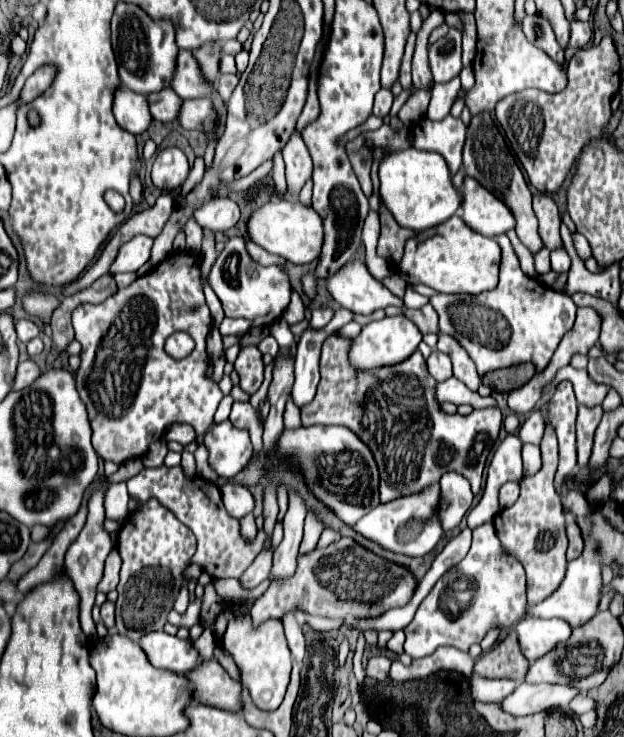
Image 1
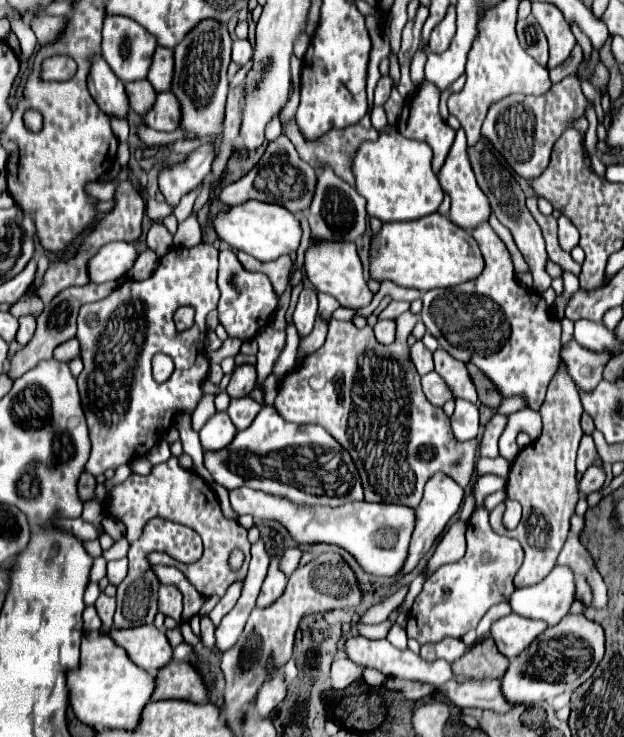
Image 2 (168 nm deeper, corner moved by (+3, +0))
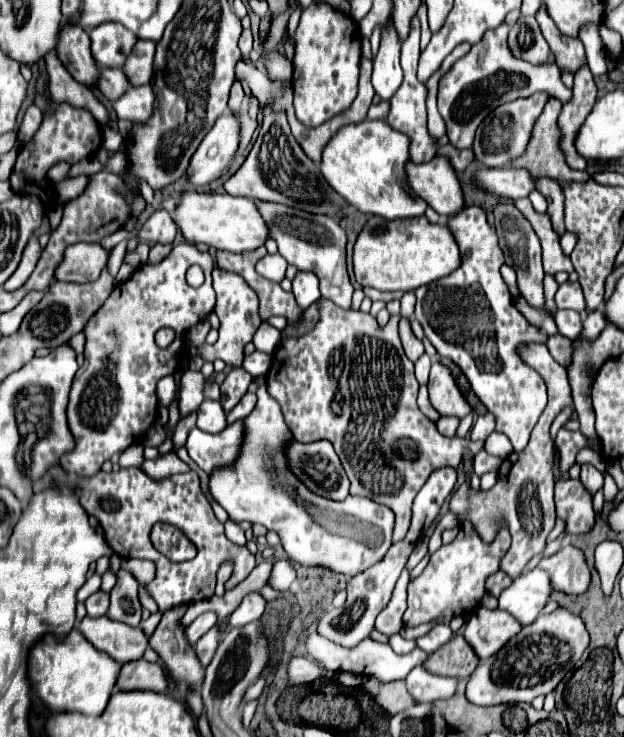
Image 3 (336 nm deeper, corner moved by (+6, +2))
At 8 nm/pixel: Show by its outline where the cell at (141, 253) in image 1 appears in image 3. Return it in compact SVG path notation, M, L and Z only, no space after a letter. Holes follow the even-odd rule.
M70 244L64 252L62 262L54 272L54 280L60 282L92 282L92 278L100 276L100 270L108 262L108 250L100 244Z

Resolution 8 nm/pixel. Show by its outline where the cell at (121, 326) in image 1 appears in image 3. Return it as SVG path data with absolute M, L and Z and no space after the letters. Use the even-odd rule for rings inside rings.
M182 242L182 244L174 246L172 252L160 264L156 264L156 266L144 264L144 266L136 268L134 274L126 282L120 282L114 288L114 292L108 296L104 306L88 320L88 326L84 328L86 364L82 368L82 374L78 372L72 382L70 402L68 402L68 410L66 410L68 428L76 442L74 450L70 450L62 456L62 468L66 472L96 474L96 470L100 470L100 466L106 460L110 460L118 450L124 450L130 444L142 440L142 436L148 432L148 428L156 422L156 406L158 406L156 382L162 376L174 374L174 370L178 366L176 352L182 350L186 332L214 310L216 298L214 298L212 278L210 278L212 268L214 268L214 262L208 252L200 252L200 250L196 250L196 246ZM192 264L198 264L204 270L206 280L200 288L190 288L184 278L186 270ZM164 326L172 328L176 332L176 338L168 348L158 348L154 342L154 334Z

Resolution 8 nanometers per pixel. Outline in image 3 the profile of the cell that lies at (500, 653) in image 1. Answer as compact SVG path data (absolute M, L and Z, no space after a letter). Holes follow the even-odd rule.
M456 632L450 642L446 642L424 660L424 668L428 672L436 676L452 676L458 680L468 680L468 674L472 674L472 668L476 666L478 658L472 654L472 648L468 642L464 642L460 632Z

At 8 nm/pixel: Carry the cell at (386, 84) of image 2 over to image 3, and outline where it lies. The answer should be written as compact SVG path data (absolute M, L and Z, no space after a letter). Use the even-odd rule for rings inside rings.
M392 22L382 24L380 32L380 50L374 58L372 84L376 94L382 100L390 100L394 92L402 84L402 68L400 68L400 38Z

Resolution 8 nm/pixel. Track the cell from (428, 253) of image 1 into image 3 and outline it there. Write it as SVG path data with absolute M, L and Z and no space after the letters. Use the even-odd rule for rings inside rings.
M370 216L356 238L352 262L354 278L360 286L408 292L452 274L460 266L460 254L450 230L440 224L430 224L426 216L390 222L380 216Z

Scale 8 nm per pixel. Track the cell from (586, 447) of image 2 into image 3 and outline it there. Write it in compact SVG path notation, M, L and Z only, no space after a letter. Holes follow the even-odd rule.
M584 464L584 466L582 466L582 472L580 472L580 482L582 482L582 486L588 490L588 494L594 496L594 494L604 486L604 476L602 476L594 466Z

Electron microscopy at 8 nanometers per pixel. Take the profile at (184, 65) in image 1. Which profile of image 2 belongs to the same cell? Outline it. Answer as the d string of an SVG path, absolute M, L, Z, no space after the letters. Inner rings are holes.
M159 46L155 52L155 60L151 64L151 72L147 76L147 80L157 88L157 92L171 92L173 68L175 68L173 50Z

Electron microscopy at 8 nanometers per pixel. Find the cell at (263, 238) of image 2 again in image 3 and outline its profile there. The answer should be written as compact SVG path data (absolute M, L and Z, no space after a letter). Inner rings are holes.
M186 190L182 192L176 204L172 220L176 222L186 242L206 244L216 250L228 250L228 252L254 250L256 246L264 246L268 238L268 228L264 226L264 220L260 218L260 212L256 210L254 202L242 196L204 194L204 192Z

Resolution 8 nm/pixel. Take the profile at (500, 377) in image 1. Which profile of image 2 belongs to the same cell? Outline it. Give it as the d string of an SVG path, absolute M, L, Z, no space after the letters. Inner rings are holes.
M467 364L469 368L469 374L477 386L477 394L479 394L479 400L491 408L499 408L501 402L503 402L503 396L499 394L499 390L495 388L495 384L483 374L479 372L479 368L475 364Z

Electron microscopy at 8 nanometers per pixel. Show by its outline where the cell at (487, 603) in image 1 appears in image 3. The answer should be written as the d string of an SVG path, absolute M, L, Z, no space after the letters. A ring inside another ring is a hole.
M498 522L498 532L492 544L484 544L472 526L462 524L458 536L450 544L442 544L430 556L424 572L408 584L408 608L404 612L404 626L418 626L430 620L440 618L440 622L448 624L454 616L470 614L480 604L482 594L486 592L484 582L492 572L498 572L500 558L506 554L511 545L511 535L506 522Z

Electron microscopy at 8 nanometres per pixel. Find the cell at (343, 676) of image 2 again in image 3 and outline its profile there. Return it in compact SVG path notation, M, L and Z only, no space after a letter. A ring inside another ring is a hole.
M296 656L288 662L288 682L290 684L310 684L314 680L322 680L322 668L316 666L316 662L304 656Z

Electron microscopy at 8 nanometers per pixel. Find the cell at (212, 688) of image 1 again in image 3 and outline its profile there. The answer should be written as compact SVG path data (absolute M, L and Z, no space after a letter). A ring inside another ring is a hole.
M132 660L122 664L120 676L116 680L116 690L152 690L164 692L166 690L166 672L160 664L146 662L146 660Z

